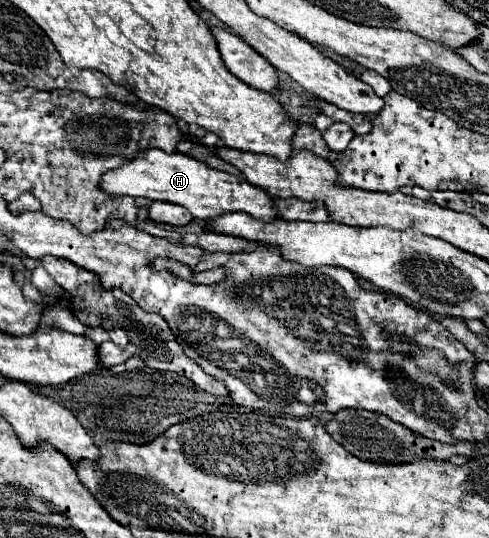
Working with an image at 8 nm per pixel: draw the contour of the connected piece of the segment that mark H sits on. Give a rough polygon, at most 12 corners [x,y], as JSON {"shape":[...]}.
{"shape":[[141,151],[99,179],[115,197],[185,207],[209,221],[277,219],[273,199],[181,153]]}

